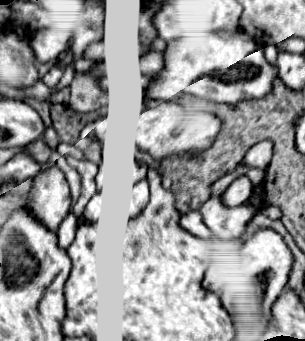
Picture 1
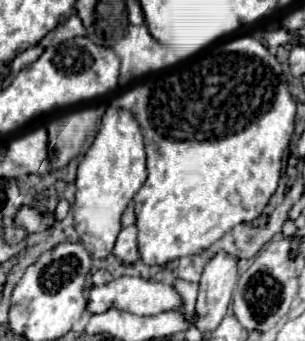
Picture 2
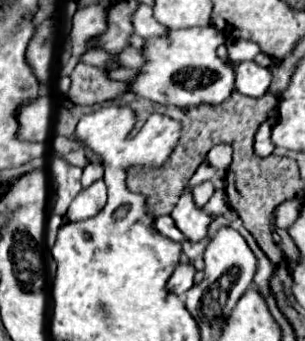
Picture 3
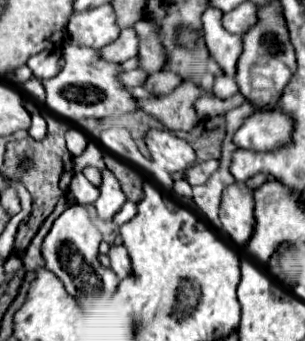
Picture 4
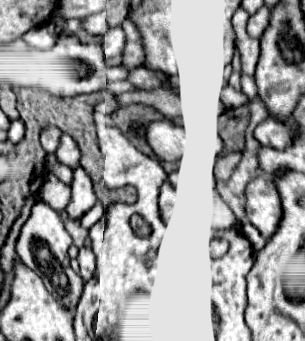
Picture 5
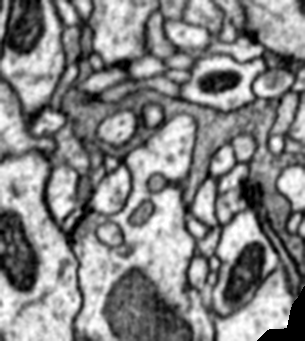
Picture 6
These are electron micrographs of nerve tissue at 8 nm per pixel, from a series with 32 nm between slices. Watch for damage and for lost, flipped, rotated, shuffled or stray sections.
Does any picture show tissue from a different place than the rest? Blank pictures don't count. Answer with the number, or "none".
2

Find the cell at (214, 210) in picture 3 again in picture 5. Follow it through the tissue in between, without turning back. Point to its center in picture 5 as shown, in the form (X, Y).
(56, 196)

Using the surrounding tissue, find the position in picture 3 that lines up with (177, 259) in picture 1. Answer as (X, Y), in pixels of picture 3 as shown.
(138, 263)

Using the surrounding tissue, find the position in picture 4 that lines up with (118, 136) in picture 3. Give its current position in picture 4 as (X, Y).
(154, 156)

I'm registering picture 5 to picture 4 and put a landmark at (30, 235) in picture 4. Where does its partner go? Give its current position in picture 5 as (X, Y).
(5, 238)

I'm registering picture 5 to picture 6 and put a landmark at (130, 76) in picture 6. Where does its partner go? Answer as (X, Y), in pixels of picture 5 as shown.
(154, 88)

